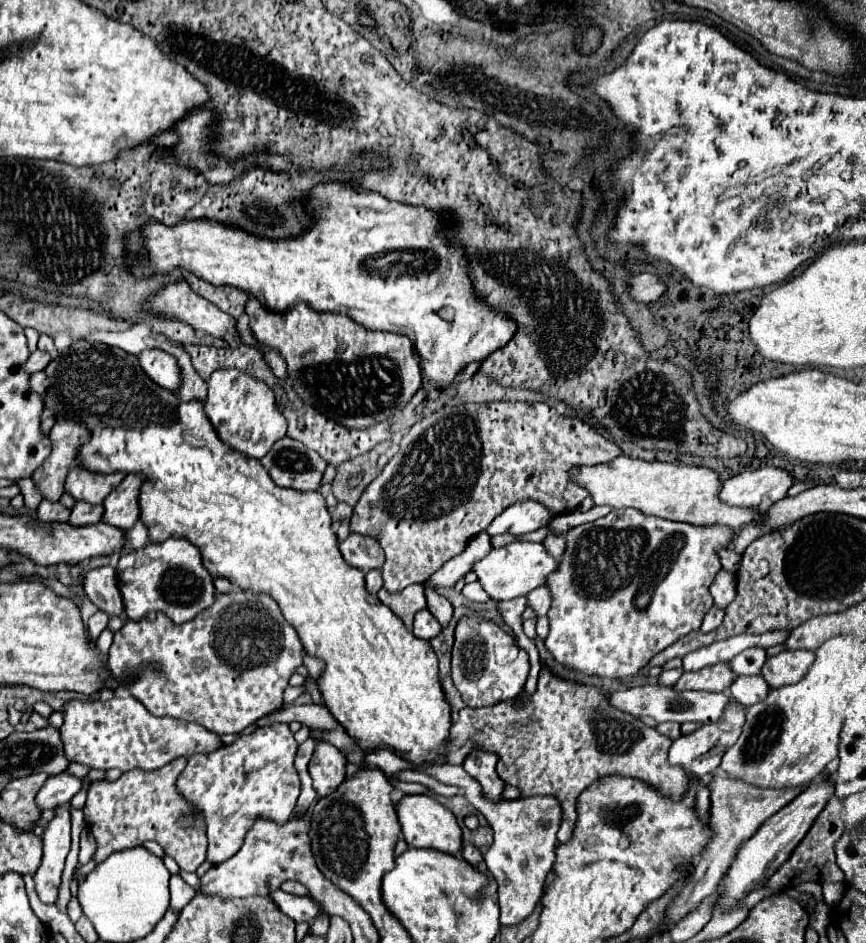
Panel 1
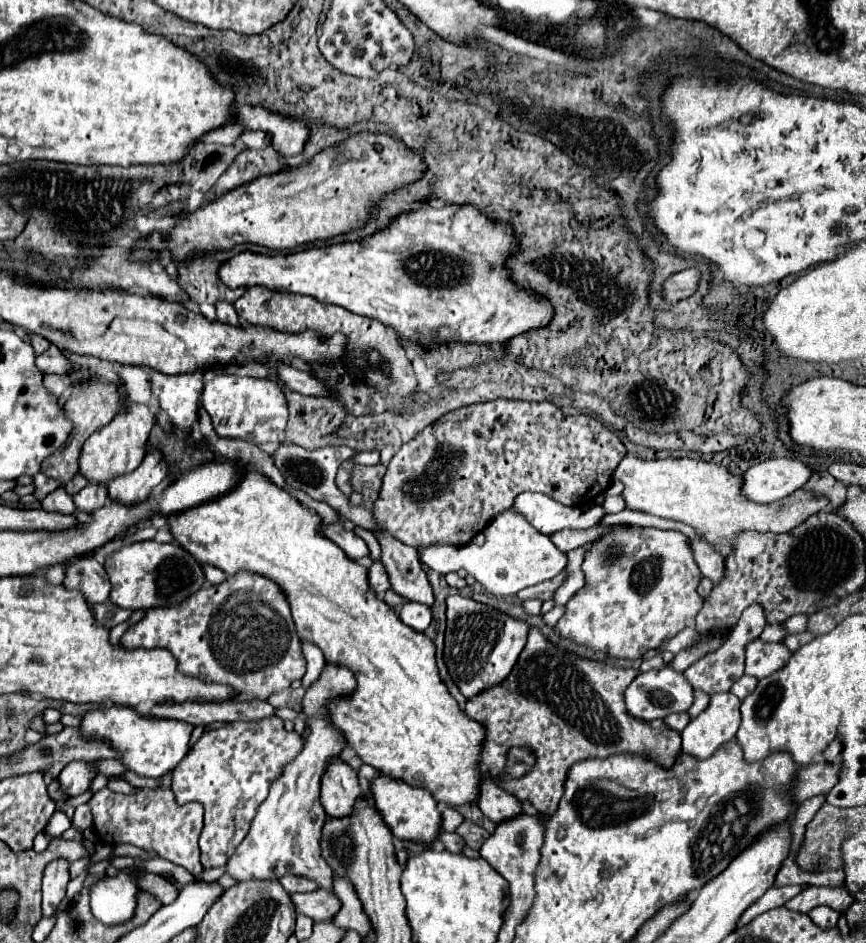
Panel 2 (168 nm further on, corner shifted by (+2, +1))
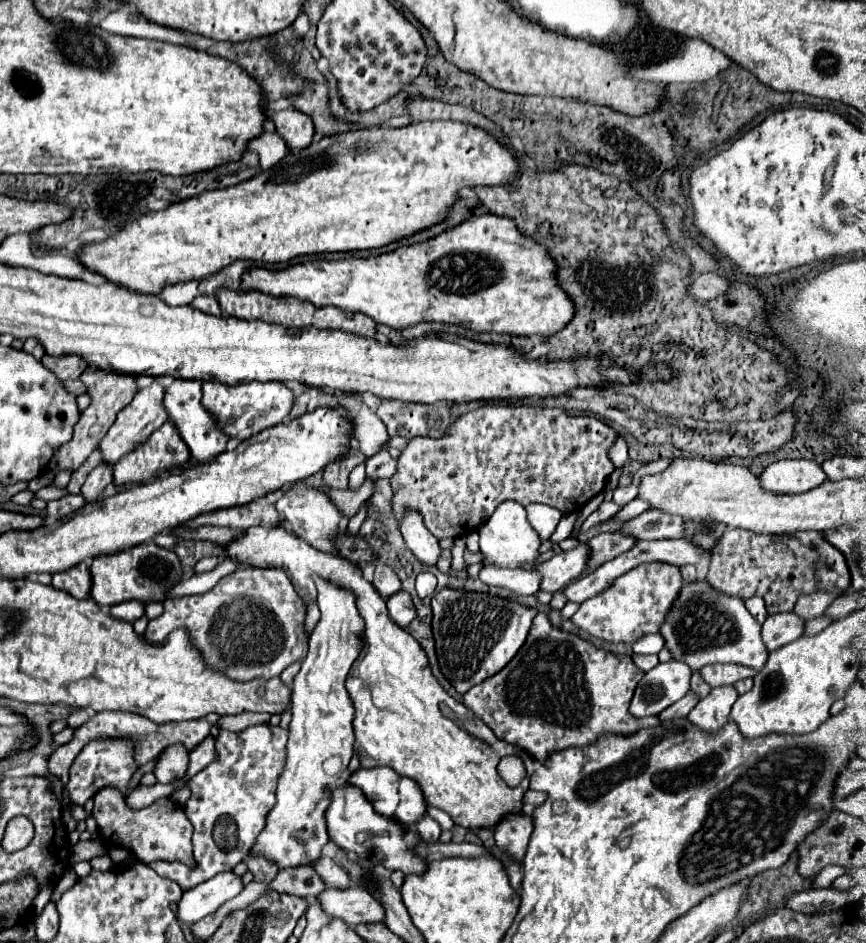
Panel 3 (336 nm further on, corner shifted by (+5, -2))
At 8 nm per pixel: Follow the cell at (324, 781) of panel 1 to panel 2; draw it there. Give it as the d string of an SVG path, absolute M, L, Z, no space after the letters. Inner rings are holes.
M339 758L329 762L321 782L321 804L333 818L343 818L353 812L355 802L363 796L357 772Z

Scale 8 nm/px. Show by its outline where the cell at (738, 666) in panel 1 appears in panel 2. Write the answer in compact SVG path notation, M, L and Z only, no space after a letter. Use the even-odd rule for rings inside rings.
M767 624L763 634L761 634L761 640L767 640L767 642L783 642L787 638L787 628L783 624Z

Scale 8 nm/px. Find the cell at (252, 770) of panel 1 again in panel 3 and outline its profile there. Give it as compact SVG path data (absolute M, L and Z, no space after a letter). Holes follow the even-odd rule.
M250 725L244 731L228 731L220 729L216 737L216 761L198 771L190 781L190 799L184 805L186 817L194 825L192 847L194 847L194 869L178 867L172 869L168 861L150 863L150 867L166 879L174 879L182 889L190 889L210 877L232 871L244 855L248 855L248 847L252 847L252 839L264 827L264 815L276 803L276 775L280 775L280 767L284 767L288 729L274 725Z

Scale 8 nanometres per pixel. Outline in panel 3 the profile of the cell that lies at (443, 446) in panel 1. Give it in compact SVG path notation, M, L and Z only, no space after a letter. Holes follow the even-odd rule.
M482 405L466 415L460 415L450 427L448 431L438 437L438 439L428 439L428 437L414 437L408 441L406 449L400 453L398 457L398 469L394 473L394 477L390 479L390 487L394 491L394 497L392 497L392 513L396 517L396 521L400 523L406 515L406 511L412 511L416 509L422 519L424 519L424 525L428 527L428 531L432 535L436 535L438 539L458 539L458 537L466 537L470 535L472 531L478 531L486 519L494 513L494 509L502 503L502 501L518 501L520 505L528 505L528 503L546 503L546 505L552 505L556 507L558 511L562 511L564 515L566 513L572 513L576 509L582 509L592 497L596 497L604 487L606 487L606 477L614 471L614 463L610 461L608 457L608 451L612 449L612 445L616 443L618 439L618 433L608 427L606 423L602 423L600 419L592 417L592 415L576 415L576 417L570 417L566 415L562 409L550 409L550 407L536 407L536 405L520 405L520 407L512 407L512 405Z

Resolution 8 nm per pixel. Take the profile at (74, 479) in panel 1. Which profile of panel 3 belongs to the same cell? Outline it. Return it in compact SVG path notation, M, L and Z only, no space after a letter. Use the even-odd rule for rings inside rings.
M152 383L146 389L140 389L132 403L128 403L116 417L116 421L112 423L112 427L108 429L108 433L104 435L104 439L98 443L98 451L102 453L102 461L106 465L114 465L118 463L124 455L132 453L136 447L140 447L156 429L160 429L166 421L168 415L162 407L162 397L164 397L164 387L160 387L158 383Z

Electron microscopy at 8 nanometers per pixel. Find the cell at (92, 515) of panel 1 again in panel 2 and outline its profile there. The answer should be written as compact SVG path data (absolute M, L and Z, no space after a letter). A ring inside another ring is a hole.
M89 484L73 496L79 512L93 512L107 504L107 484Z

